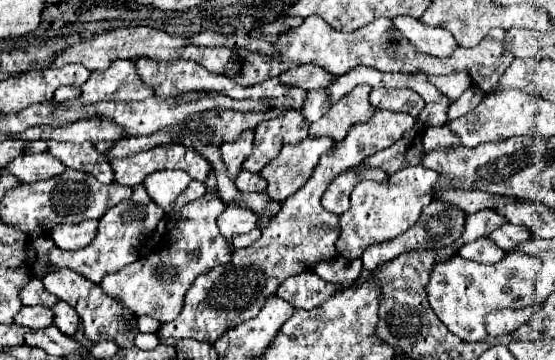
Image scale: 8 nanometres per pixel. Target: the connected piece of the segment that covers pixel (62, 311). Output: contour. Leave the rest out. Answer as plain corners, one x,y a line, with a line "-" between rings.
58,301
54,307
52,307
52,313
54,313
54,325
64,333
64,335
74,335
78,331
78,313
64,301

